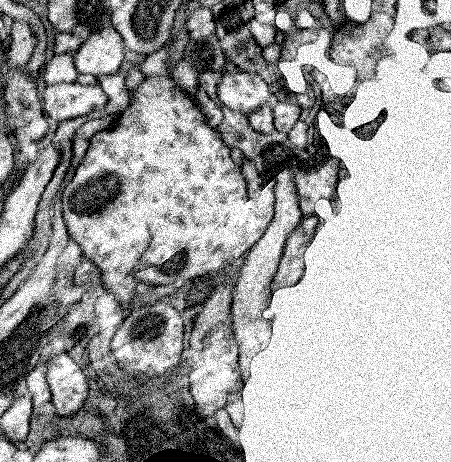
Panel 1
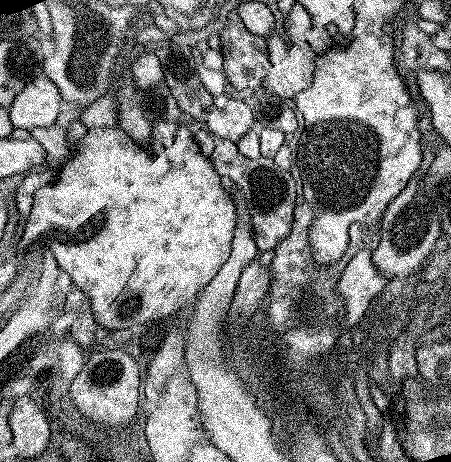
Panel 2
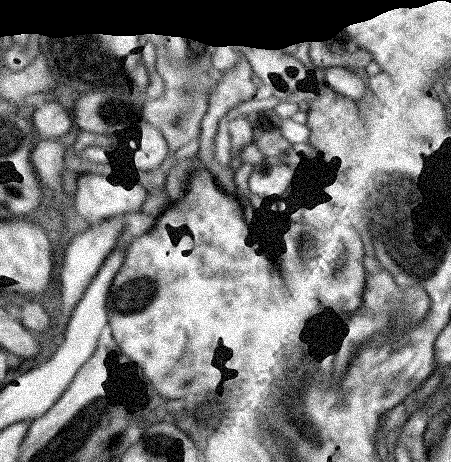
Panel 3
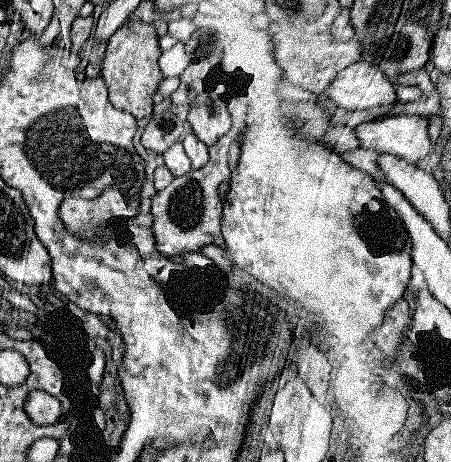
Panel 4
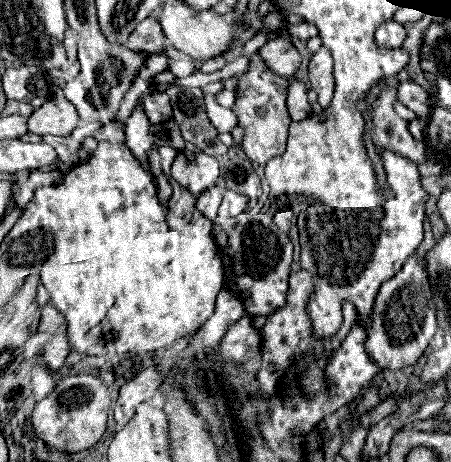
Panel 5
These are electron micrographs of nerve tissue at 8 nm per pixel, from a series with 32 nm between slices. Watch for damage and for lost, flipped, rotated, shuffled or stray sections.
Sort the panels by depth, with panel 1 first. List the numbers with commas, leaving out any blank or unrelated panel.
1, 2, 5, 3, 4

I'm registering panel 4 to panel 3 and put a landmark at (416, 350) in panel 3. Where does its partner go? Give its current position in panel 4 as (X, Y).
(70, 262)

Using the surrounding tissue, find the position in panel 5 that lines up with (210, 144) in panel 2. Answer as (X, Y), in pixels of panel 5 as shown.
(169, 191)

